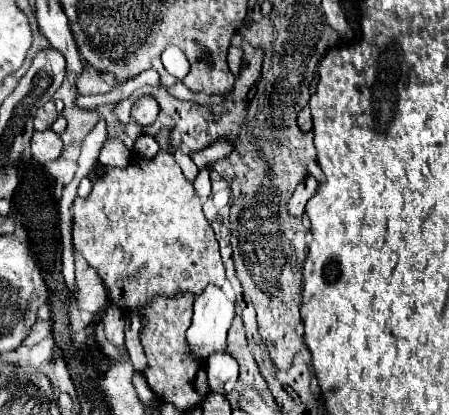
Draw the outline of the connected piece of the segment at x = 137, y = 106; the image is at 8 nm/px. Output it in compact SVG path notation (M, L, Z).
M142 97L132 107L132 119L136 123L140 123L140 127L146 127L146 125L154 123L156 117L158 117L158 113L160 113L158 103L152 97Z

